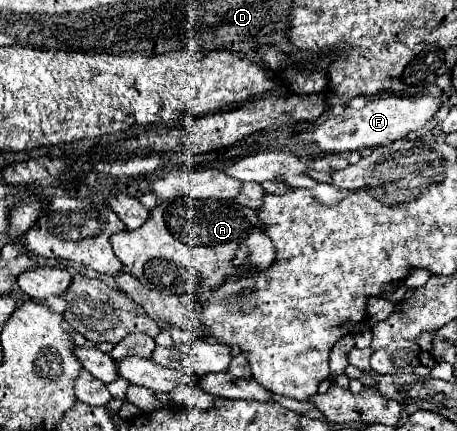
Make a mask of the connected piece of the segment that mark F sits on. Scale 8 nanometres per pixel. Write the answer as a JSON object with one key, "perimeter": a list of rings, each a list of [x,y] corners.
{"perimeter":[[[379,94],[373,96],[363,108],[347,106],[343,114],[331,116],[325,122],[321,122],[313,132],[313,142],[323,152],[333,154],[345,154],[375,146],[387,146],[399,138],[405,138],[405,134],[419,130],[425,126],[425,120],[429,120],[441,106],[439,98],[433,96],[397,96],[397,94]]]}

